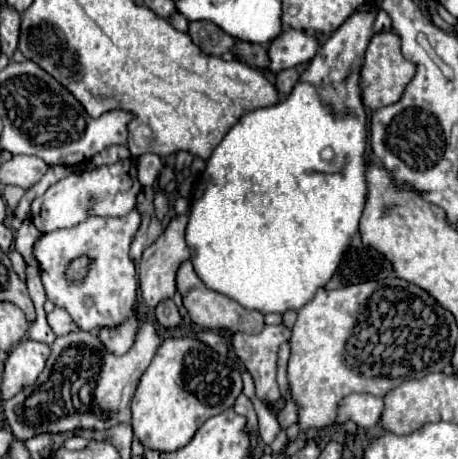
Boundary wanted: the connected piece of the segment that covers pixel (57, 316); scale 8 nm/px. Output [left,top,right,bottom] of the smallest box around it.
[47,308,77,336]

